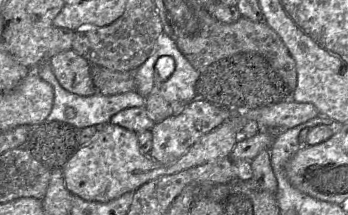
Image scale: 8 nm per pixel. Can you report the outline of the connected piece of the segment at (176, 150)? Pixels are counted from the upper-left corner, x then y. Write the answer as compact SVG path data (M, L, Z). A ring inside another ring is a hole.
M193 100L186 105L181 114L171 115L155 123L150 130L152 147L148 156L163 165L171 165L178 161L196 141L228 121L233 115L234 112L230 109L220 108L205 100Z

